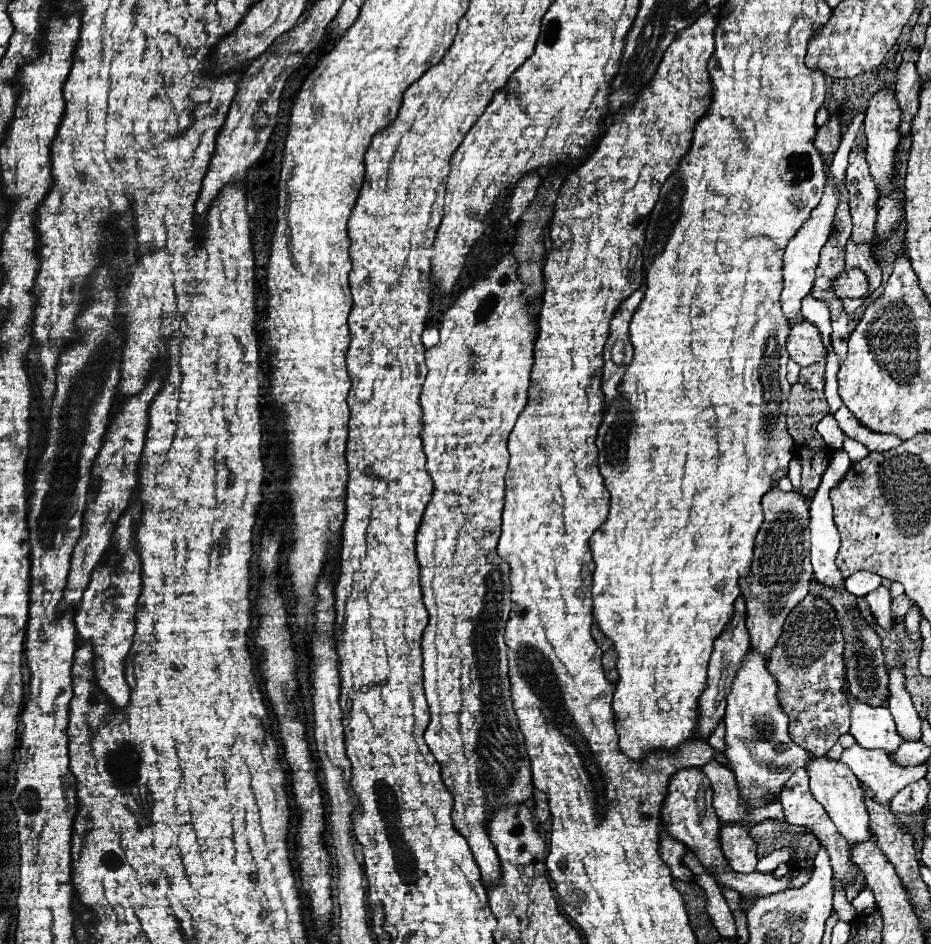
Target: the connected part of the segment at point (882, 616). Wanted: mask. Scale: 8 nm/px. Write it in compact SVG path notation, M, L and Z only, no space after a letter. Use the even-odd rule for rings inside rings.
M877 587L869 595L865 595L865 601L869 603L869 609L877 621L877 625L885 627L887 631L893 629L893 617L891 617L891 599L889 599L889 589L887 587Z

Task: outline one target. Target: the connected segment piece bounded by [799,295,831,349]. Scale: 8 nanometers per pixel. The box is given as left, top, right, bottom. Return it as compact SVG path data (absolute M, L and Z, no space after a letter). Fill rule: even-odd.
M807 295L801 301L801 313L799 315L801 315L801 319L805 319L809 323L815 323L815 327L821 331L823 345L829 349L831 347L831 319L829 319L827 303Z

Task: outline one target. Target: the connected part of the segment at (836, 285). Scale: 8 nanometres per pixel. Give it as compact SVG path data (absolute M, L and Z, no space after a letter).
M853 267L849 271L845 269L841 275L837 275L837 279L833 279L831 287L833 287L833 293L839 299L845 299L845 297L863 299L863 297L869 295L867 277L865 277L865 273L859 267Z

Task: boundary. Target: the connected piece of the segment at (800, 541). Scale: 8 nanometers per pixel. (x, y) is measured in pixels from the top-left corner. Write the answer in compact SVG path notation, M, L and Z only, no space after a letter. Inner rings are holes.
M775 487L765 493L761 505L765 521L757 533L751 573L749 577L741 579L739 585L747 603L747 631L751 637L751 649L767 661L789 611L809 593L813 569L809 561L809 505L805 497L799 491L783 493Z

